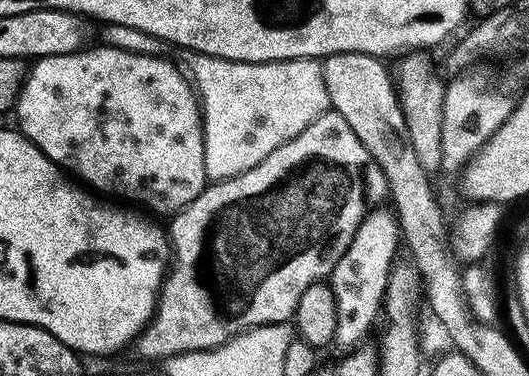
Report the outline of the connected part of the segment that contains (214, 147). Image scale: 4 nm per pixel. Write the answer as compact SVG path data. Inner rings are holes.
M283 59L281 63L237 63L230 61L230 81L222 83L222 67L212 69L206 95L200 100L202 132L204 133L204 165L210 181L231 179L264 161L274 143L288 142L286 135L296 137L302 123L310 123L314 111L324 114L330 107L328 89L324 85L322 63L317 59Z

